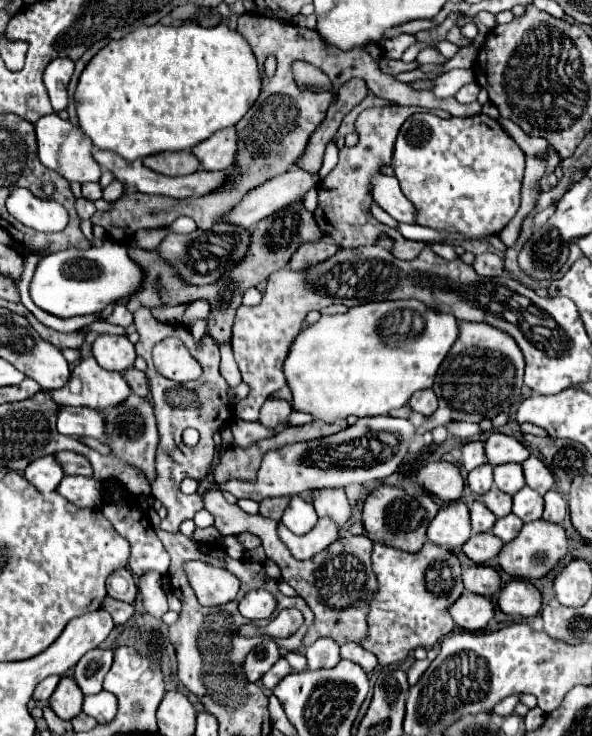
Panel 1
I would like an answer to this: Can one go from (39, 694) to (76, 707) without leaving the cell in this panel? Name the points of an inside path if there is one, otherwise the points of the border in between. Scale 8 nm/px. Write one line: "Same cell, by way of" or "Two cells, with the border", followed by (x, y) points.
Two cells, with the border (46, 705), (47, 702), (50, 700), (52, 693), (54, 693), (54, 691), (56, 690), (56, 687), (60, 682), (61, 676)

